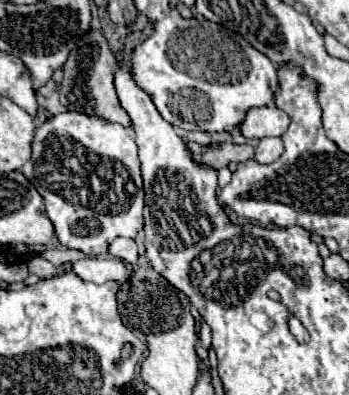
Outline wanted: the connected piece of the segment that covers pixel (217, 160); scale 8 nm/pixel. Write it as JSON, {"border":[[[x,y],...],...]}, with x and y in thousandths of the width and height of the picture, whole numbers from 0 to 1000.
{"border":[[[533,357],[533,372],[550,387],[550,403],[573,418],[607,423],[607,428],[636,428],[659,408],[693,413],[728,397],[728,377],[716,367],[670,367],[670,362],[636,362],[636,367],[567,367],[556,357]]]}

